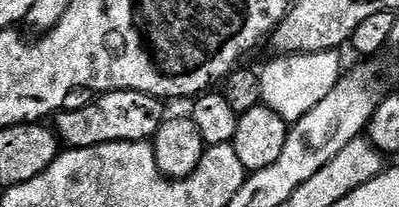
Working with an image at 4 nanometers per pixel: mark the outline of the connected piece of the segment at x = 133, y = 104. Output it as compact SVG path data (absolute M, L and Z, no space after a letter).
M107 91L97 96L98 103L78 107L75 111L57 112L56 134L67 148L95 147L101 143L144 143L153 140L167 118L163 100L139 91Z

